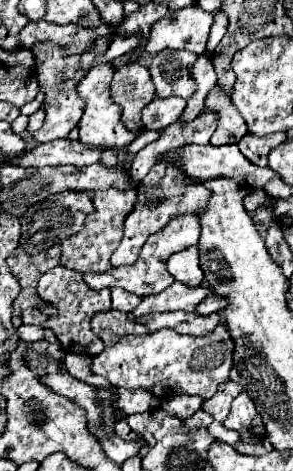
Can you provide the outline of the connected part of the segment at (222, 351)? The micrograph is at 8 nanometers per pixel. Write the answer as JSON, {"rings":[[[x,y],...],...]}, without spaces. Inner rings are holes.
{"rings":[[[223,323],[205,337],[181,335],[173,329],[159,329],[141,337],[129,335],[113,347],[105,347],[101,355],[95,355],[91,369],[123,389],[143,387],[163,399],[175,395],[199,395],[209,399],[221,383],[229,381],[235,351],[233,337],[229,335],[227,325]]]}

